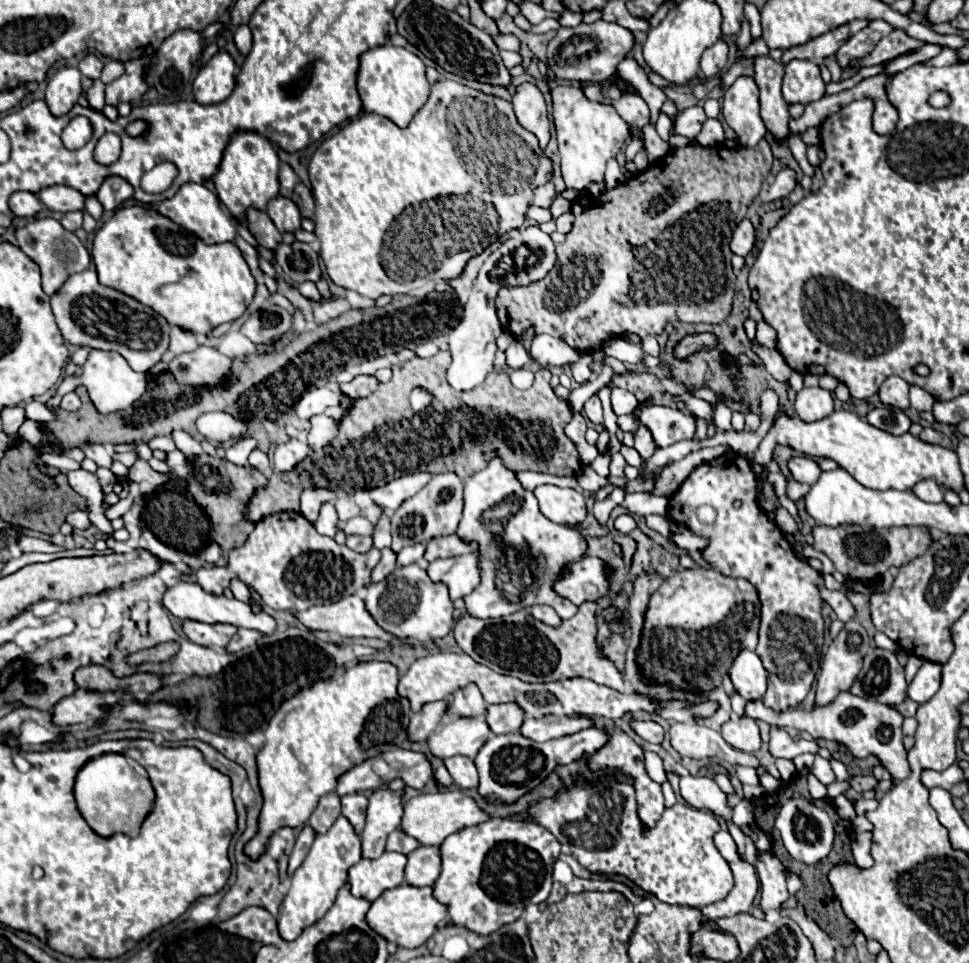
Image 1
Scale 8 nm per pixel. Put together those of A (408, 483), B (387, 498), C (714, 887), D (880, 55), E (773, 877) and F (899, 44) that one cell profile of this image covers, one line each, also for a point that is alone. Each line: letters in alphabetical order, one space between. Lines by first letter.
A B
C
D F
E

